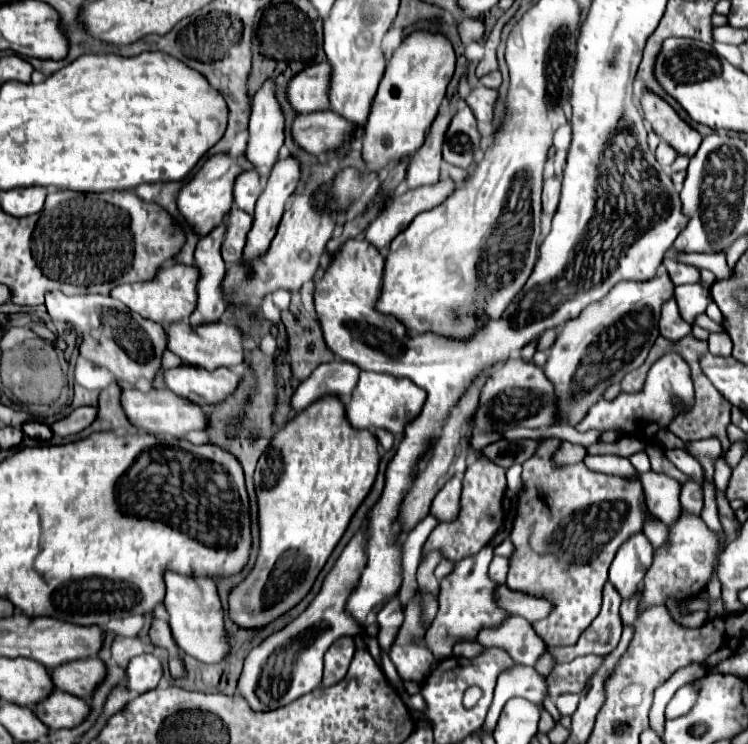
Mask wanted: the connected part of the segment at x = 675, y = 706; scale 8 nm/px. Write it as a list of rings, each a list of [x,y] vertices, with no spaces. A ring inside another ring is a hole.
[[[692,685],[680,687],[666,707],[666,719],[676,719],[680,715],[686,715],[694,703],[696,703],[696,689]]]

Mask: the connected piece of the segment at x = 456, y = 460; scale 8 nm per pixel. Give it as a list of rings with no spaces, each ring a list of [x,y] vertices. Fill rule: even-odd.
[[[478,373],[478,377],[474,379],[474,385],[470,385],[470,393],[462,397],[462,405],[458,405],[458,409],[454,409],[454,413],[450,413],[450,417],[446,419],[446,425],[442,427],[442,433],[436,439],[434,453],[428,457],[426,467],[418,475],[418,481],[414,481],[414,489],[406,493],[406,505],[402,505],[402,525],[406,525],[406,533],[410,533],[428,515],[430,503],[438,493],[438,489],[456,473],[466,471],[466,457],[468,457],[470,437],[474,429],[474,425],[470,425],[470,417],[474,417],[474,409],[478,409],[478,393],[482,391],[482,385],[486,383],[488,377],[490,373]]]

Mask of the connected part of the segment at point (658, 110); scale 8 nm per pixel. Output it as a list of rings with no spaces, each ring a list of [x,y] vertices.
[[[642,89],[642,111],[644,117],[652,123],[652,129],[670,143],[680,155],[694,155],[702,141],[702,135],[692,129],[676,111],[674,107],[664,101],[660,95],[652,93],[650,89]]]

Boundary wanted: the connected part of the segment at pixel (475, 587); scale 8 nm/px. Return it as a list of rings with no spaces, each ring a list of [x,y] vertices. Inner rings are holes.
[[[486,545],[480,553],[458,561],[456,569],[442,579],[440,593],[438,593],[438,601],[440,601],[438,617],[434,619],[432,627],[424,635],[424,643],[432,651],[436,661],[450,657],[452,647],[456,643],[474,641],[474,637],[478,637],[478,629],[500,625],[506,617],[510,617],[494,601],[494,589],[498,587],[498,583],[494,583],[488,577],[488,565],[492,561],[492,555],[494,555],[492,547]]]

